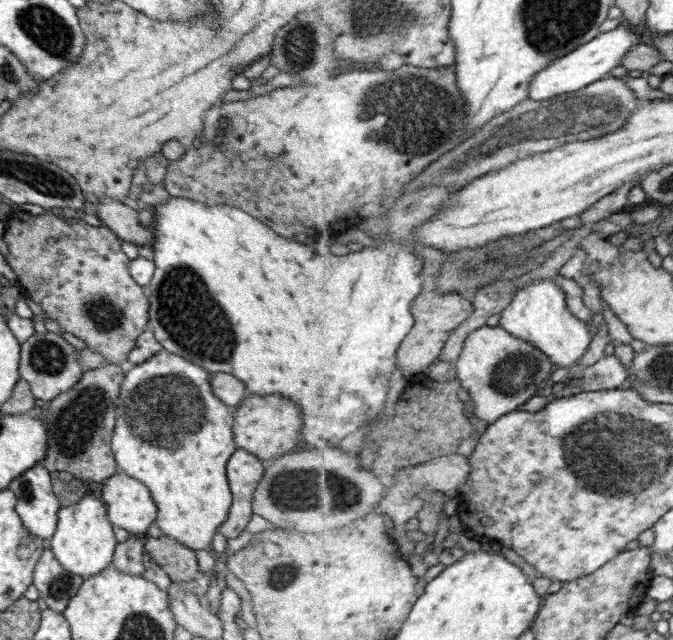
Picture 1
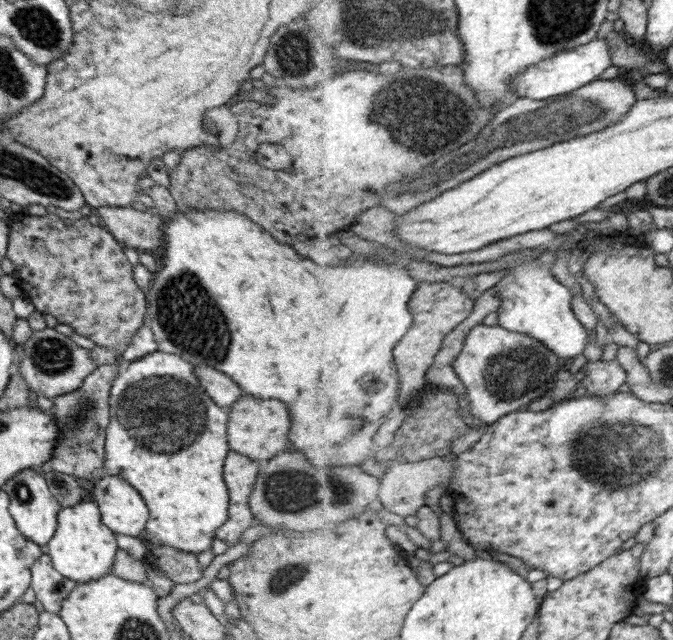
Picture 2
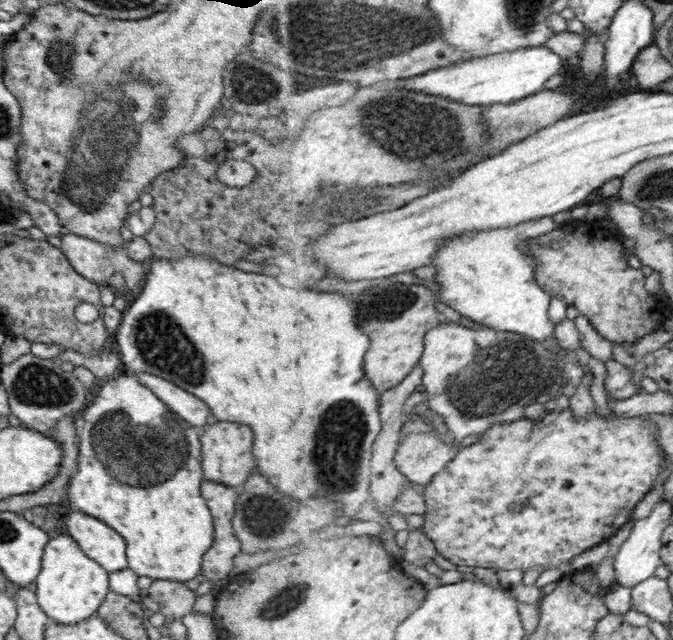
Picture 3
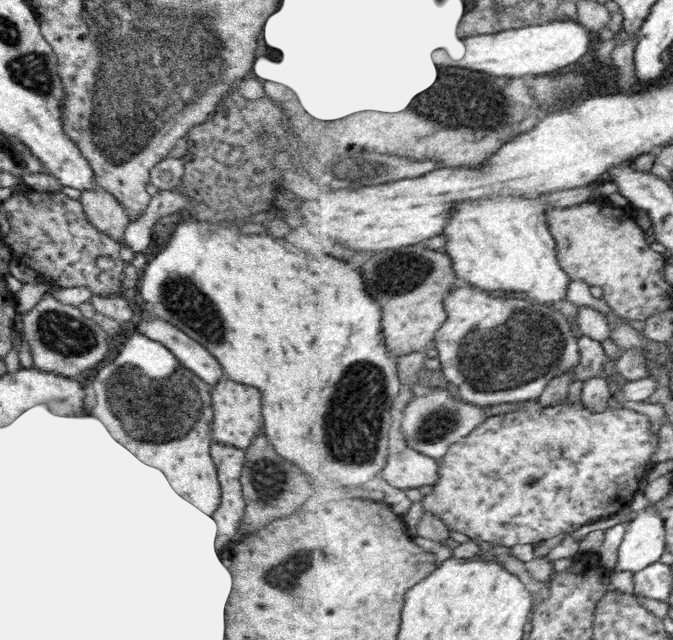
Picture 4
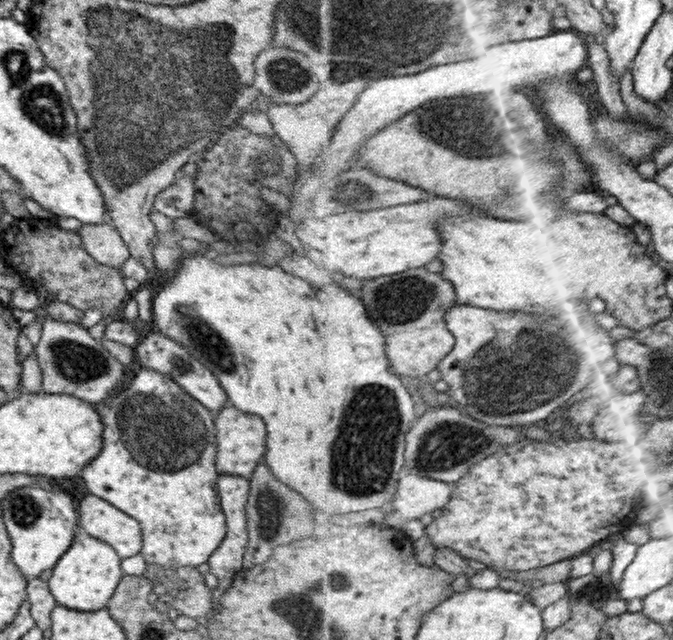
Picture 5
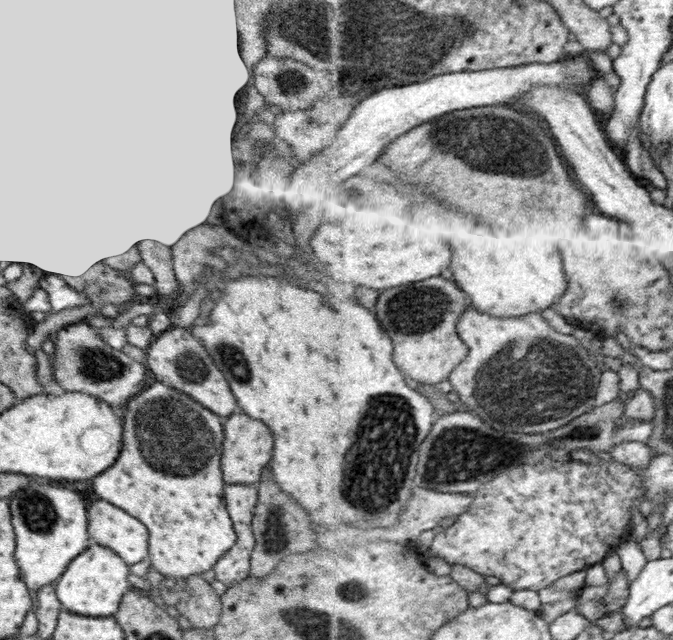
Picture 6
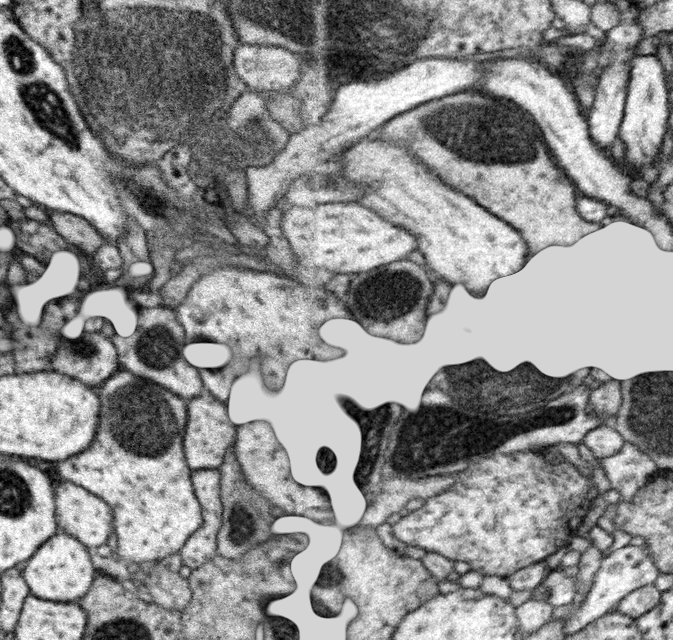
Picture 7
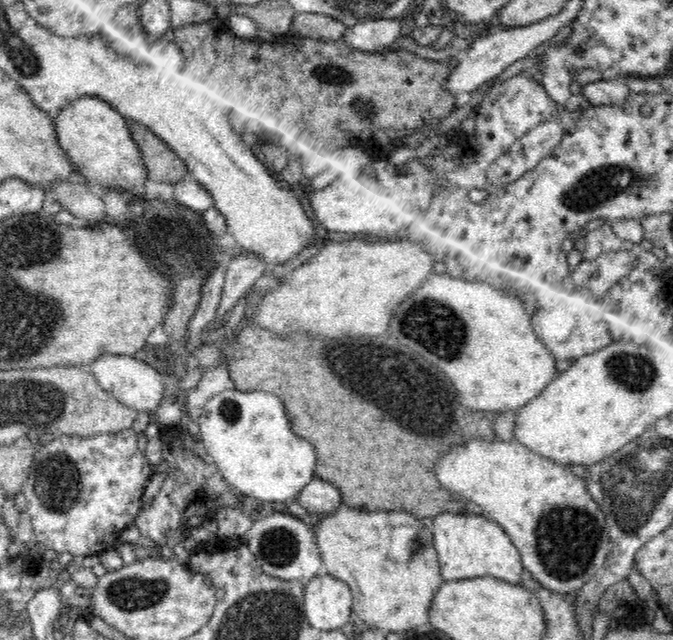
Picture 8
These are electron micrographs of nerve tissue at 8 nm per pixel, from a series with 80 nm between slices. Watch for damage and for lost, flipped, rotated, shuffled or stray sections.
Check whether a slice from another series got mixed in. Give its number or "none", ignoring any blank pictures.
8

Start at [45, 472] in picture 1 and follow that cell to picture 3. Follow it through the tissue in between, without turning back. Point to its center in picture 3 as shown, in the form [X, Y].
[20, 547]

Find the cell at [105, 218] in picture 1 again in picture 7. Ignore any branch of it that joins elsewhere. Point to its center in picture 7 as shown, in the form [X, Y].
[78, 231]

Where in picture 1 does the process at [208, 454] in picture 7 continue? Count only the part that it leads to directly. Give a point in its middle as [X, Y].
[269, 427]

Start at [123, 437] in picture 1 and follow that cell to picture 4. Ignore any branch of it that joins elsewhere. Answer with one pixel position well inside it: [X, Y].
[151, 431]

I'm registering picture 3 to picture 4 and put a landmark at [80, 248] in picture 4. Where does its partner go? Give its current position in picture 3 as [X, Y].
[57, 299]

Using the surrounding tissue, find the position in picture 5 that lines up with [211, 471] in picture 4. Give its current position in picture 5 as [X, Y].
[219, 497]

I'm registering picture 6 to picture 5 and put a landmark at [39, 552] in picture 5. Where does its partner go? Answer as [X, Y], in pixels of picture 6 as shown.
[49, 554]

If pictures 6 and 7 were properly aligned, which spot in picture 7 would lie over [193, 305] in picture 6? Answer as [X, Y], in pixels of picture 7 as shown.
[163, 287]

